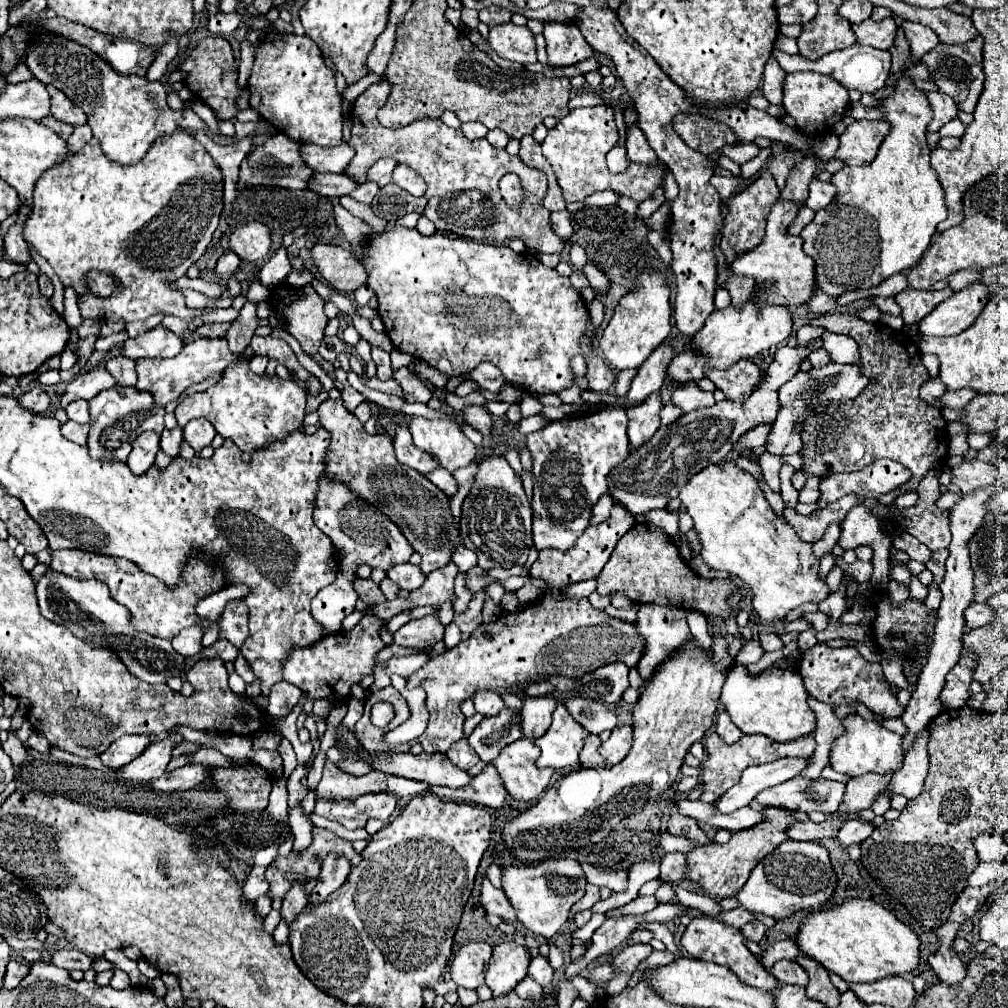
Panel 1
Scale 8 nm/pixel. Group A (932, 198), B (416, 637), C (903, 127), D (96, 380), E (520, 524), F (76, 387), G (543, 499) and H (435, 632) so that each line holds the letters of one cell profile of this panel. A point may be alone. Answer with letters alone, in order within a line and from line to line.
A C
B H
D F
E
G

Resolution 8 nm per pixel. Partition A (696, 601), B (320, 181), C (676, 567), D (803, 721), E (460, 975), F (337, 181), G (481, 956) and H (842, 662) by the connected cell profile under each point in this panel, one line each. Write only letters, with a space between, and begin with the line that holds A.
A C
B F
D
E G
H

